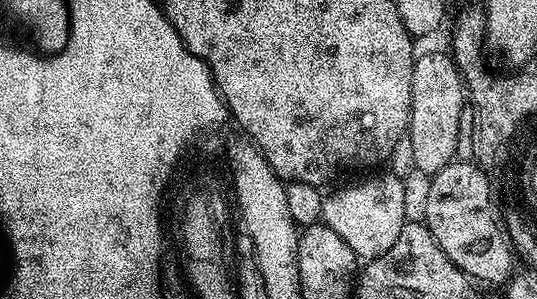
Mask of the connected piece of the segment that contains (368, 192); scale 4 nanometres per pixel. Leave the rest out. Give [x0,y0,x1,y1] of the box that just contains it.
[321,172,406,259]

